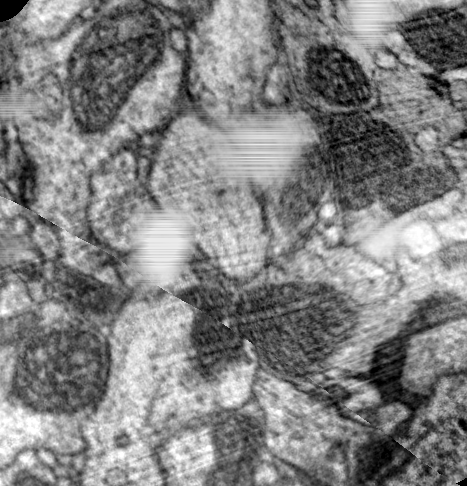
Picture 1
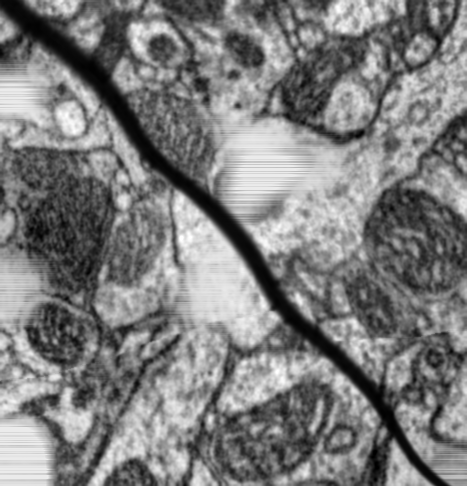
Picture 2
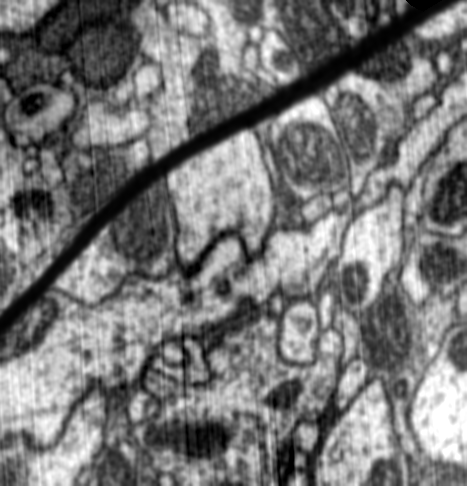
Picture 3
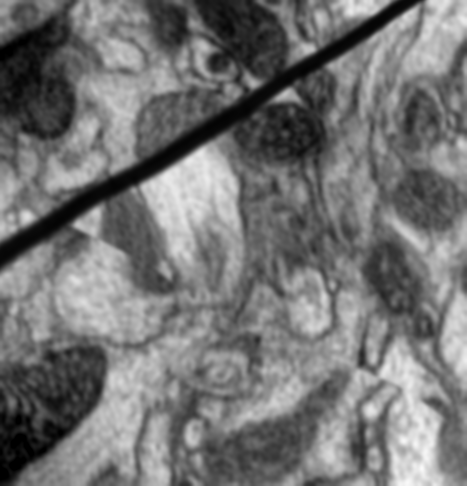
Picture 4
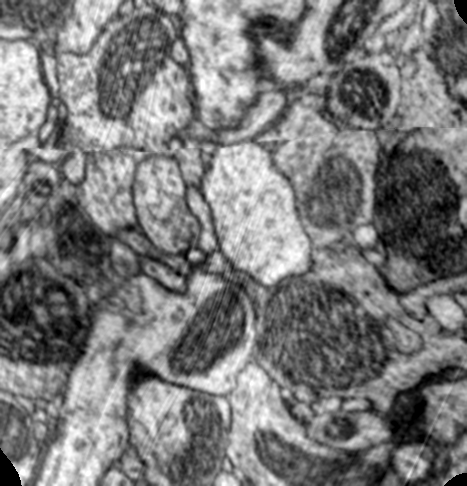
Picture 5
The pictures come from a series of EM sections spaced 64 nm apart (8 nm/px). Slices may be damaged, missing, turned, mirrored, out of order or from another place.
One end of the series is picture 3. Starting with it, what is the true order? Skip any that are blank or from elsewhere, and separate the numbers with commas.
3, 4, 5, 2, 1

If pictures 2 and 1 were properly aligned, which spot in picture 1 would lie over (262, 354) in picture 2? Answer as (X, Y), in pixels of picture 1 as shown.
(161, 123)

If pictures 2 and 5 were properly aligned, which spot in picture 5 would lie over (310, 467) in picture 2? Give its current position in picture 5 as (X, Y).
(98, 51)

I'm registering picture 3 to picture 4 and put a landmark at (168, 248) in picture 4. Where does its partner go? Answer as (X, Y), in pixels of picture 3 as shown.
(175, 242)

